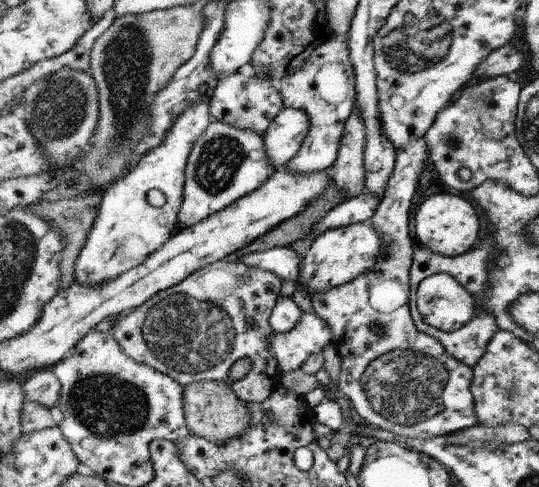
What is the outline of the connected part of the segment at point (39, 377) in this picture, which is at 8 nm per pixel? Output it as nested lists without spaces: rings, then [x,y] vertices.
[[[52,367],[26,377],[24,384],[28,400],[46,405],[50,409],[62,403],[63,383]]]

